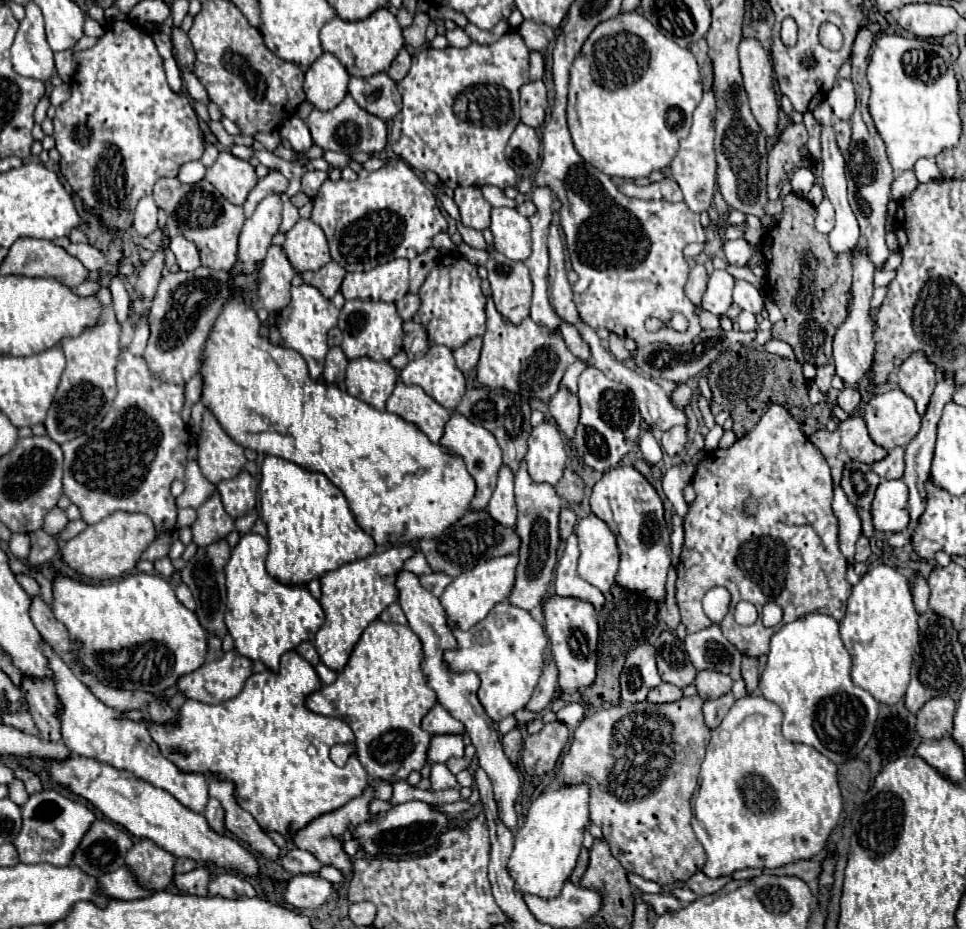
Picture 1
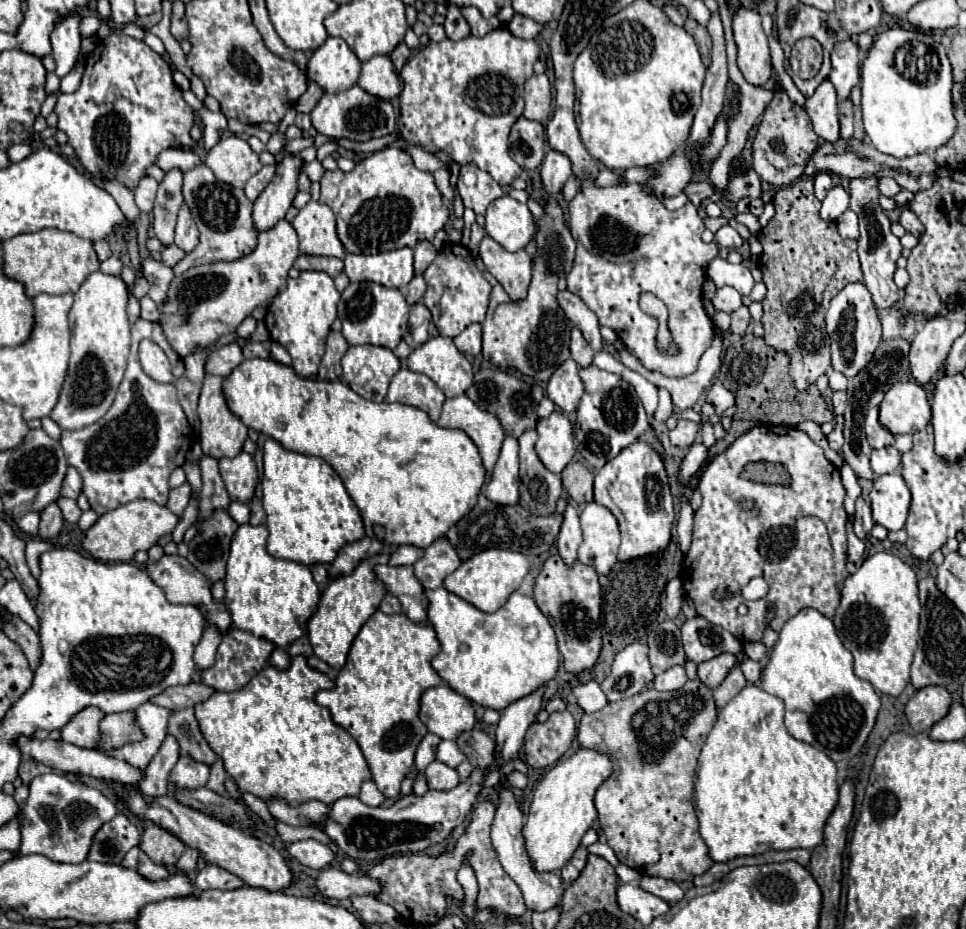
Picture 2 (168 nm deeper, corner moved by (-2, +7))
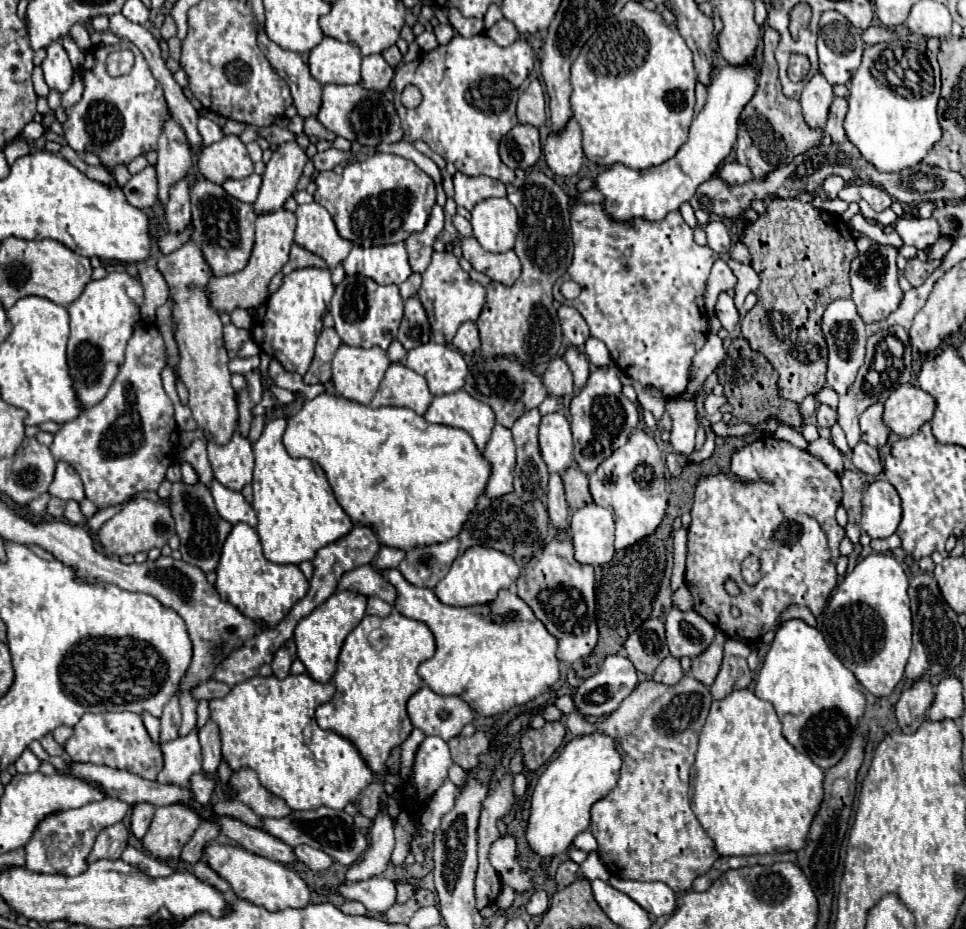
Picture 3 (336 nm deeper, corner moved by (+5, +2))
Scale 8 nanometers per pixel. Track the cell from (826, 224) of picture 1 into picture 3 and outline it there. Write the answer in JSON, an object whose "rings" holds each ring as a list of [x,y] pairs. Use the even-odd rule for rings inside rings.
{"rings":[[[828,176],[828,178],[824,180],[824,184],[822,184],[822,190],[824,190],[824,196],[826,196],[826,198],[834,200],[836,194],[838,194],[838,190],[842,190],[844,186],[846,186],[846,182],[844,182],[842,176]]]}

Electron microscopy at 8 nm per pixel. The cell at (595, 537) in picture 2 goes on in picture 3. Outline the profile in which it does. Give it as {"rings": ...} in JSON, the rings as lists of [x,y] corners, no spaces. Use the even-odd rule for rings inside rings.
{"rings":[[[588,504],[570,520],[576,560],[580,564],[604,566],[614,556],[614,518],[608,508]]]}

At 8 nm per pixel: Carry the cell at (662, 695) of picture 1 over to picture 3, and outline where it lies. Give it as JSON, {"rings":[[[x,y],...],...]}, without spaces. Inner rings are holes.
{"rings":[[[668,656],[668,658],[664,658],[662,664],[656,668],[652,680],[670,686],[670,684],[676,684],[682,676],[684,676],[684,670],[682,670],[682,666],[680,666],[680,660],[674,658],[674,656]]]}

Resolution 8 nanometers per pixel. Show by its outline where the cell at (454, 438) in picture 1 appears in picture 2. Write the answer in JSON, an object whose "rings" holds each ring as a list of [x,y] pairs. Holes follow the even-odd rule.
{"rings":[[[467,395],[447,399],[437,421],[445,429],[461,429],[477,445],[485,467],[485,485],[491,481],[491,467],[499,457],[499,447],[503,445],[505,433],[495,415],[481,411]]]}

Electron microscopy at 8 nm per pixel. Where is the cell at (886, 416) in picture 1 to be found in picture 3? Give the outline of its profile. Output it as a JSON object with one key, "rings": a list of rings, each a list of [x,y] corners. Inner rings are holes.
{"rings":[[[898,386],[884,402],[884,422],[898,436],[912,436],[924,422],[932,420],[936,402],[918,386]]]}

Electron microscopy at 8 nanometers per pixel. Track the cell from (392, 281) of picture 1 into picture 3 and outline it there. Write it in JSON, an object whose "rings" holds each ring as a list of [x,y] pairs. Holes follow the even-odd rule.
{"rings":[[[404,242],[386,246],[354,246],[342,262],[346,274],[364,274],[378,284],[402,284],[410,274]]]}

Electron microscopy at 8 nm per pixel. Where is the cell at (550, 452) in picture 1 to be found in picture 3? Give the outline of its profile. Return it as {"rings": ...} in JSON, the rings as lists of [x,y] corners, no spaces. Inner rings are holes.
{"rings":[[[546,414],[540,424],[540,450],[542,458],[548,464],[548,472],[564,472],[574,460],[574,444],[570,434],[570,424],[564,414]]]}

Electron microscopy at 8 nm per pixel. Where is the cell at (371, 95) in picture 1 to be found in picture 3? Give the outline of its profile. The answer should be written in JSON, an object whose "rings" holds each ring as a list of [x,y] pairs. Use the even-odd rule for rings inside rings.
{"rings":[[[372,54],[362,60],[362,86],[376,88],[380,92],[388,90],[394,70],[386,64],[382,54]]]}

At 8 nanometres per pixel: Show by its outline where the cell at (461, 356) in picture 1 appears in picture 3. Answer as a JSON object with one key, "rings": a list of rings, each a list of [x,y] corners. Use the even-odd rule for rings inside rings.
{"rings":[[[464,322],[464,324],[458,328],[452,344],[454,344],[460,352],[464,352],[464,354],[472,354],[476,348],[480,348],[480,338],[478,338],[478,328],[476,328],[476,324],[474,324],[474,322]]]}

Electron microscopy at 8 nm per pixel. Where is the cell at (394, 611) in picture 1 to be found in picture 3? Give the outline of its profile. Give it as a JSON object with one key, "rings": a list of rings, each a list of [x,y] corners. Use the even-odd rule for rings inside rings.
{"rings":[[[370,596],[368,598],[368,608],[366,608],[366,614],[374,614],[374,616],[388,616],[392,612],[392,606],[376,596]]]}

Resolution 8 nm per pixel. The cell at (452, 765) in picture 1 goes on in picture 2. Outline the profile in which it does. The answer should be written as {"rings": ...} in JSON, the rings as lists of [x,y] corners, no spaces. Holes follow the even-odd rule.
{"rings":[[[441,741],[439,747],[437,747],[437,759],[443,761],[445,765],[449,765],[449,767],[457,767],[467,757],[463,755],[463,751],[459,751],[455,741]]]}

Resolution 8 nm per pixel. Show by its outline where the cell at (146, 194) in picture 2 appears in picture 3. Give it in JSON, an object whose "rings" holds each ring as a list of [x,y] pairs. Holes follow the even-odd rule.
{"rings":[[[148,166],[142,172],[134,174],[128,184],[122,188],[128,202],[136,208],[150,208],[158,200],[158,178],[156,178],[156,168]]]}

